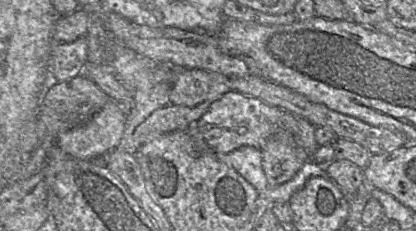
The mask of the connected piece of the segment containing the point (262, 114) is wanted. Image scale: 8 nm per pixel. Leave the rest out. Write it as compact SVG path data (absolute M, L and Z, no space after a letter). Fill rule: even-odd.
M234 90L213 101L196 122L195 128L216 154L227 154L243 146L260 149L270 136L280 131L291 133L296 143L306 152L307 158L313 156L319 146L314 137L315 126L306 119Z

